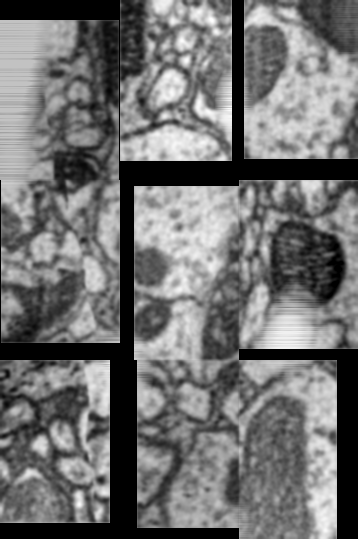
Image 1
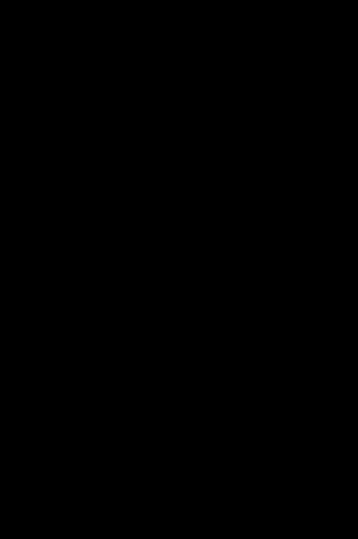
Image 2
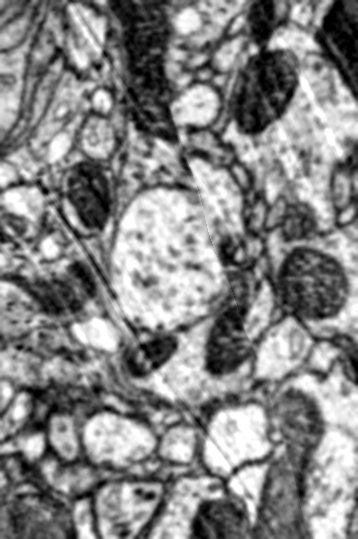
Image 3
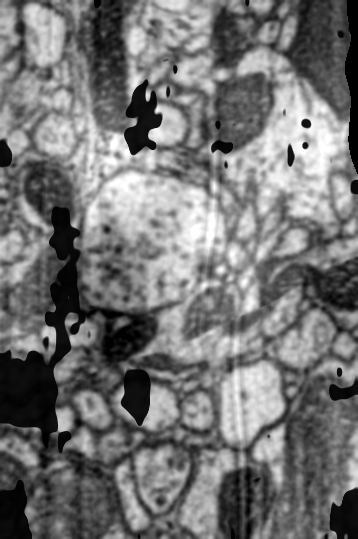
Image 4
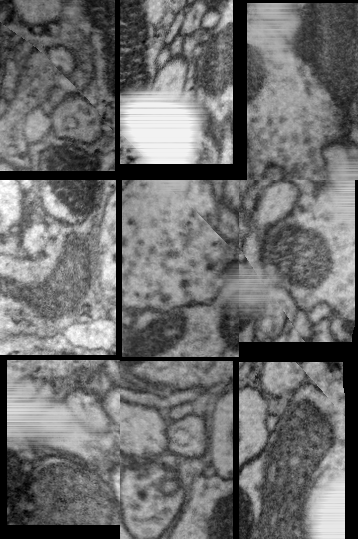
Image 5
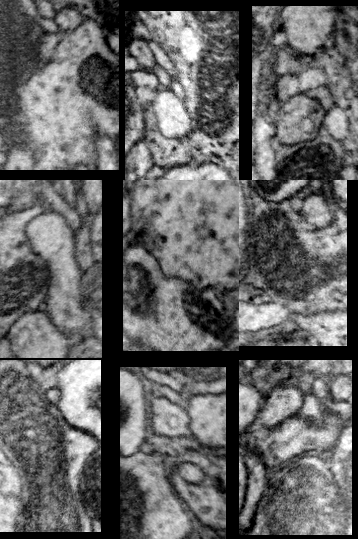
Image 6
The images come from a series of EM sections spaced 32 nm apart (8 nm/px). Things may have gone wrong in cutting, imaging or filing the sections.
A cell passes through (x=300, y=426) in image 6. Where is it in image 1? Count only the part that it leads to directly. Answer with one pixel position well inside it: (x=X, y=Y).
(x=79, y=470)

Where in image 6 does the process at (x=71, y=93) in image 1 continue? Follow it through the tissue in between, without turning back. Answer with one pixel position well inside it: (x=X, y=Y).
(x=287, y=85)

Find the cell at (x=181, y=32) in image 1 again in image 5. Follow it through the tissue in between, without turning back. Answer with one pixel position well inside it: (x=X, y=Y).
(x=193, y=21)

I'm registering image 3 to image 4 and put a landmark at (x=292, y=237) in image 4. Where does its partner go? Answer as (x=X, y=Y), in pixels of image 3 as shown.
(x=295, y=222)

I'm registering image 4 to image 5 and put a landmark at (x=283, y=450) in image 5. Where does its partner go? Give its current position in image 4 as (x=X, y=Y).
(x=308, y=419)

